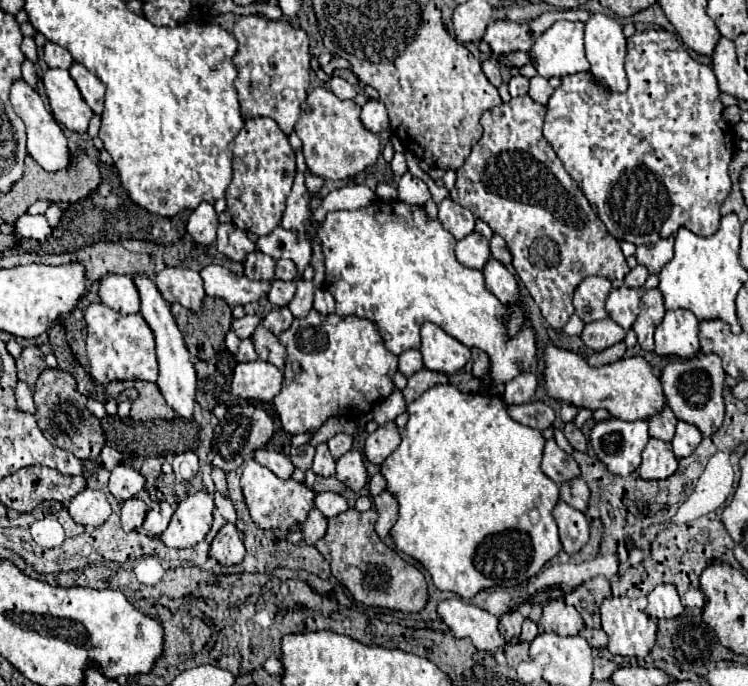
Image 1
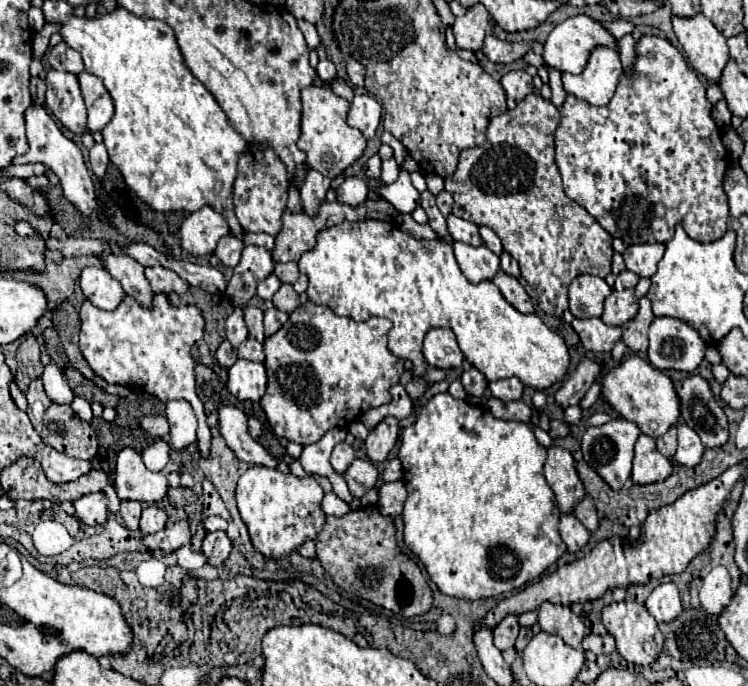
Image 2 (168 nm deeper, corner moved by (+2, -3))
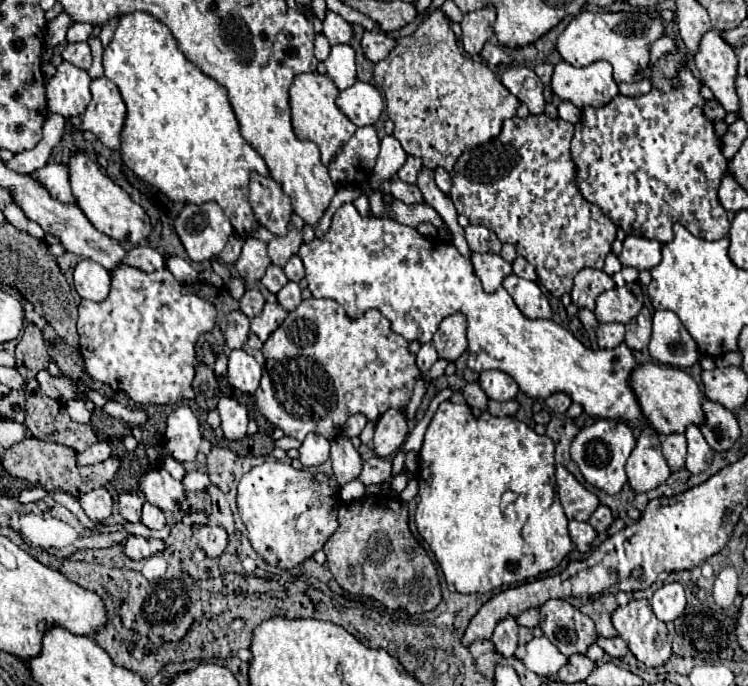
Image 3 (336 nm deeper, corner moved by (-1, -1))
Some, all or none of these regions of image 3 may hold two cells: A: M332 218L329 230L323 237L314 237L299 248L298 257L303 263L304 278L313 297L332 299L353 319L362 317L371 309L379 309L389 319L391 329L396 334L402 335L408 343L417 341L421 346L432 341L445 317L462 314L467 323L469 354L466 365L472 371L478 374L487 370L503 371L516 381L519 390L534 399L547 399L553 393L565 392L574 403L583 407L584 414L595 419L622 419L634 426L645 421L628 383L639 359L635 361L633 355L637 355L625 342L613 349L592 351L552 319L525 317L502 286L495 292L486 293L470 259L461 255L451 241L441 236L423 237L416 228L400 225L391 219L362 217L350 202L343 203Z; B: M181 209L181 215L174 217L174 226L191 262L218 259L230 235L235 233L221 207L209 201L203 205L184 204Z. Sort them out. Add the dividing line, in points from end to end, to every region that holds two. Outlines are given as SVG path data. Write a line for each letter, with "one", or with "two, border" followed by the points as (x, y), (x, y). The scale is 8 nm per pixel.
A: one
B: one

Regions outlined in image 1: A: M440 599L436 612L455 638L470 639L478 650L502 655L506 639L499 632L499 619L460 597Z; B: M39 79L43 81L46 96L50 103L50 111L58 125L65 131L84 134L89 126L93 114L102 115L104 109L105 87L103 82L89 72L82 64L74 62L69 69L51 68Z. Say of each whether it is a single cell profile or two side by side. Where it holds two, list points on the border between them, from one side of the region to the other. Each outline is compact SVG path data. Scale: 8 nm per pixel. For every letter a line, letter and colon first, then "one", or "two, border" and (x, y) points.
A: one
B: two, border (69, 69), (68, 73), (81, 97), (95, 112)

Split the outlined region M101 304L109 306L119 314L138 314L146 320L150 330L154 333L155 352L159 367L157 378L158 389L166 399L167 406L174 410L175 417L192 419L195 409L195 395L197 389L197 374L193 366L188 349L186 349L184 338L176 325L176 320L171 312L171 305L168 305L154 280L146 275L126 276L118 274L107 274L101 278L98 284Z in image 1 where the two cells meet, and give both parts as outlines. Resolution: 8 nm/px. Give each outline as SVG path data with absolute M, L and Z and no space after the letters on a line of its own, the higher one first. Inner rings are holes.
M107 274L98 284L101 304L109 306L119 314L138 314L140 312L140 294L133 277Z
M142 274L133 276L133 279L140 294L139 313L154 333L156 359L159 367L158 389L166 399L167 406L174 410L175 417L192 419L193 410L195 409L197 374L193 366L193 360L188 353L188 349L186 349L184 338L171 312L171 305L164 301L154 280Z

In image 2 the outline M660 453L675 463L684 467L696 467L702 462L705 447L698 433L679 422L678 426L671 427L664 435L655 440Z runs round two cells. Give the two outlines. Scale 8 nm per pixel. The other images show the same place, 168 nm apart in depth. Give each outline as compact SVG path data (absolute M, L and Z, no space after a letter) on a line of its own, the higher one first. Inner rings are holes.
M679 422L677 426L677 450L673 462L684 467L696 467L702 462L705 447L698 433L688 427L686 423Z
M677 426L668 429L668 431L658 437L655 442L660 453L672 461L677 450Z

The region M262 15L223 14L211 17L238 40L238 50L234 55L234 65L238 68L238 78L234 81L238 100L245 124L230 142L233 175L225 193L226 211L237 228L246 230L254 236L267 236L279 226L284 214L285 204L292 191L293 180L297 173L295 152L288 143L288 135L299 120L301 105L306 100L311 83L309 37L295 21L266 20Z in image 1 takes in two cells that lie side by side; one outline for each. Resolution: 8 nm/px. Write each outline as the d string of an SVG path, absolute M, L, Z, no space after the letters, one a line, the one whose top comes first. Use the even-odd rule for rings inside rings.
M223 14L211 17L209 20L217 22L238 40L238 50L234 55L234 65L238 68L238 78L234 81L238 91L238 100L242 116L245 120L254 117L267 117L275 120L286 135L290 135L299 120L301 105L306 100L311 83L311 68L309 55L309 37L305 30L295 21L266 20L262 15Z
M254 117L245 120L242 130L229 144L233 175L225 193L225 213L232 218L234 226L254 236L267 236L282 221L286 200L297 173L295 152L288 141L288 135L275 120Z

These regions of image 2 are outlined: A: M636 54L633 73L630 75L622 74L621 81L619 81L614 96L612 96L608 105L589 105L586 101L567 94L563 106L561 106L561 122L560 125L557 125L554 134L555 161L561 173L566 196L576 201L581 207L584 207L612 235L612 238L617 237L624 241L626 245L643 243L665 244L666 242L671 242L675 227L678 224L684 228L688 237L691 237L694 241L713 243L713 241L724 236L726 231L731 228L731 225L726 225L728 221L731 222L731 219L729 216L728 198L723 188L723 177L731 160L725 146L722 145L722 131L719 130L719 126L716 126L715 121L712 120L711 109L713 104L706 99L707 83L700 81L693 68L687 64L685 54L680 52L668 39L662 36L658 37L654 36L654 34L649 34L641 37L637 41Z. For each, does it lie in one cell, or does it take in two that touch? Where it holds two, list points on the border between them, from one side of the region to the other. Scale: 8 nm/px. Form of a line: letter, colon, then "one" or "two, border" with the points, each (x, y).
A: one

